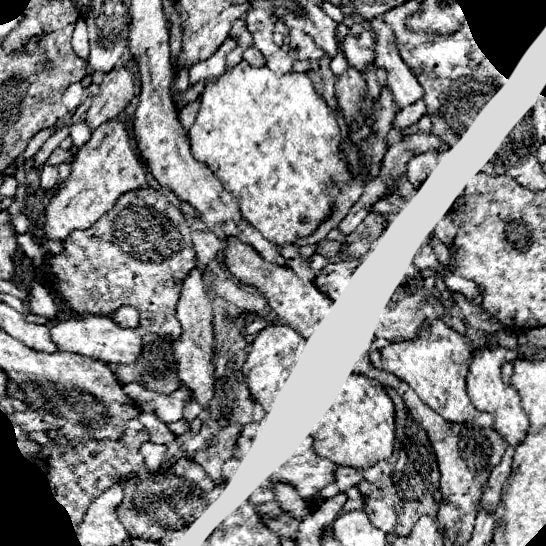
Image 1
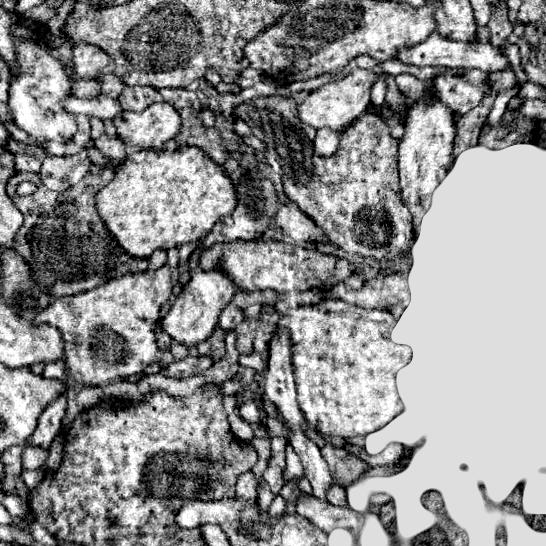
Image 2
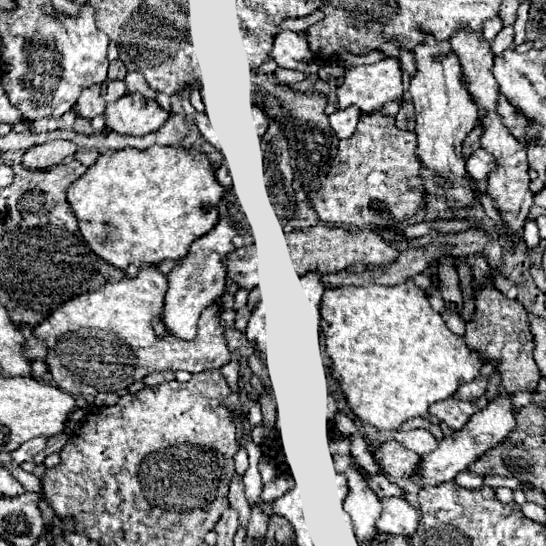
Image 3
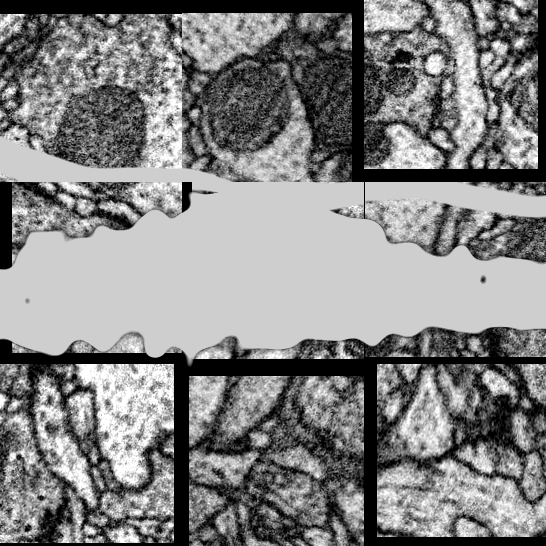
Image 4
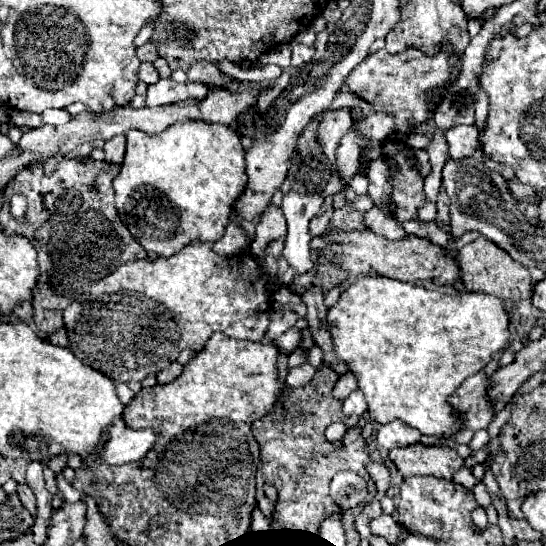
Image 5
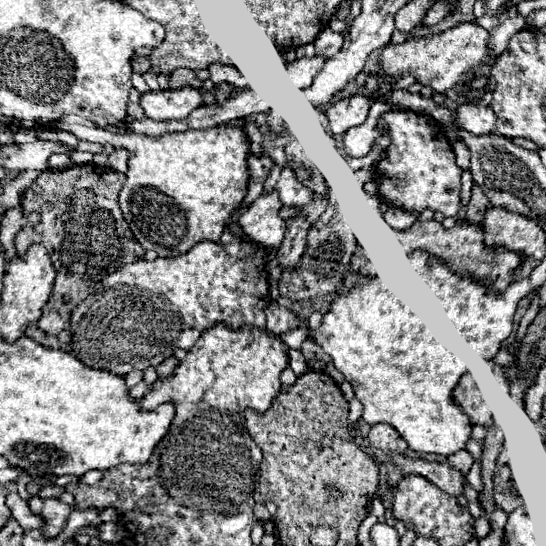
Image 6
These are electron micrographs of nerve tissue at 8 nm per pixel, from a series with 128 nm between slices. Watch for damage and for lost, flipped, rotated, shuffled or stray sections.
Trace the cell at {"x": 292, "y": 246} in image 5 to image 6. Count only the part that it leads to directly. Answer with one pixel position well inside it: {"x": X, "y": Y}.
{"x": 292, "y": 194}

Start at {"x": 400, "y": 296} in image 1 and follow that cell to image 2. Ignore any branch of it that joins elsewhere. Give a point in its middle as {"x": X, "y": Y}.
{"x": 194, "y": 316}

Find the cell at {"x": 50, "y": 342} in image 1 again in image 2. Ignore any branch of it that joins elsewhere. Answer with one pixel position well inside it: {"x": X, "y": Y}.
{"x": 434, "y": 51}

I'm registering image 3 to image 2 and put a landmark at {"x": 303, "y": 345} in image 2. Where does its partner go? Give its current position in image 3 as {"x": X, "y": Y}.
{"x": 327, "y": 332}

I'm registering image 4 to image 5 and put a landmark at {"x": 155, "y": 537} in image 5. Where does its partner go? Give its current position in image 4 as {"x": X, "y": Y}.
{"x": 59, "y": 72}

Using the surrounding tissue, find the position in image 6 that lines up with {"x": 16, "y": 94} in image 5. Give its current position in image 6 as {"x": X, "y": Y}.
{"x": 4, "y": 111}

